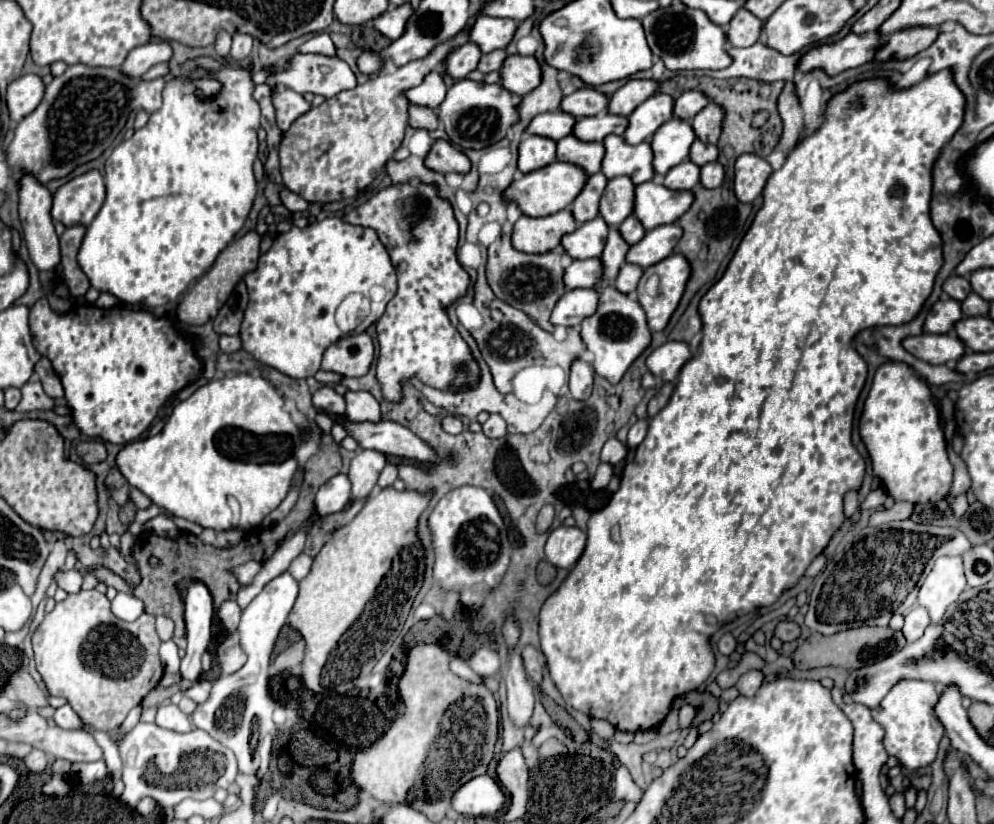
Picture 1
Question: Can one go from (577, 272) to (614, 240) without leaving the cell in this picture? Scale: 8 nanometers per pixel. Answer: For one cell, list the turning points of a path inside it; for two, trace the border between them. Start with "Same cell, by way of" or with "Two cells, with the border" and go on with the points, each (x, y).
Two cells, with the border (594, 288), (598, 284), (598, 281), (600, 281), (600, 279), (602, 278), (602, 262), (600, 258)

